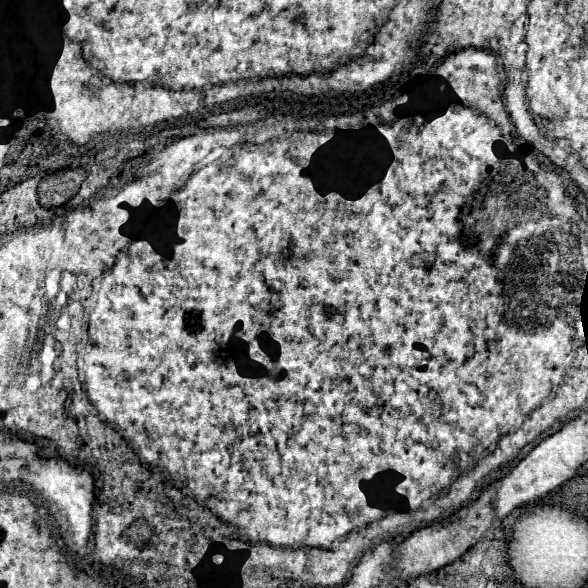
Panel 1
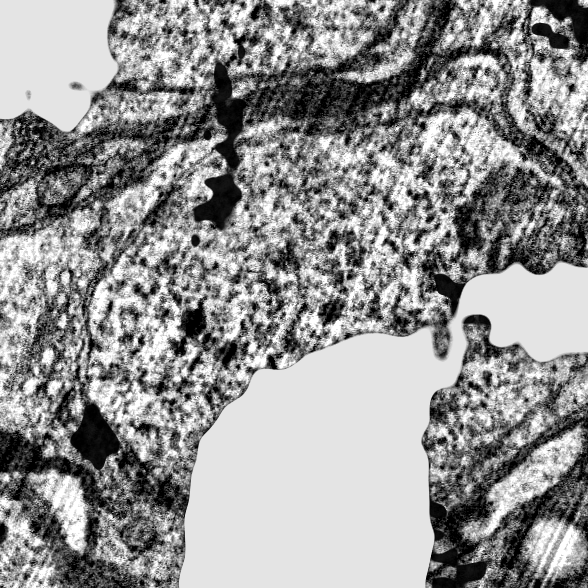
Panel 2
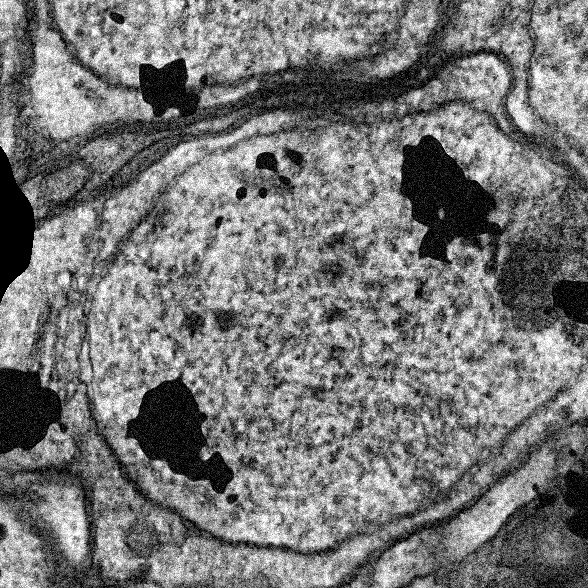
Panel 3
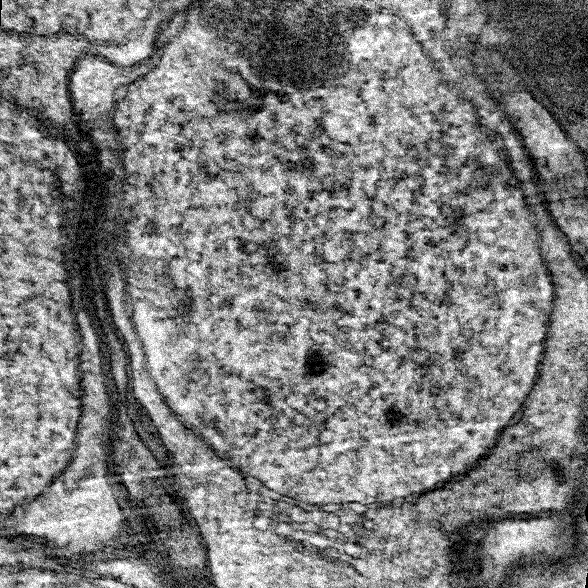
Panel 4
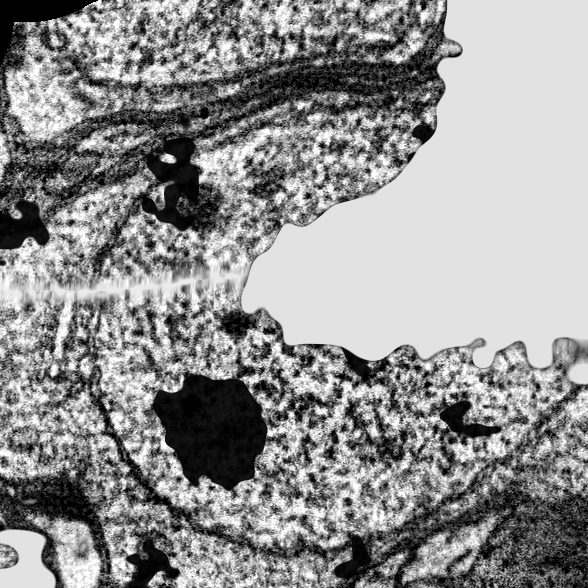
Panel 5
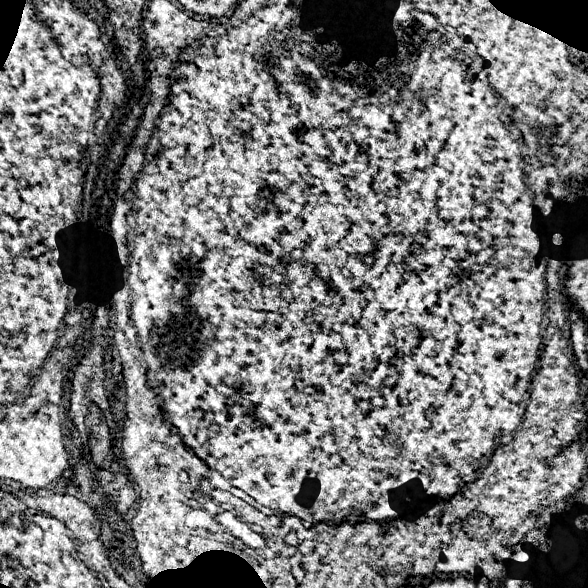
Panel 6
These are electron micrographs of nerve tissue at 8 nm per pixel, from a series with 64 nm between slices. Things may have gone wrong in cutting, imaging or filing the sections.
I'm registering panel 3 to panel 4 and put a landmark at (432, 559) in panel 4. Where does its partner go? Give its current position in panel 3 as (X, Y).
(41, 453)

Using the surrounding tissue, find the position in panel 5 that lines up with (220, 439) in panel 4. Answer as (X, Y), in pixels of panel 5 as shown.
(135, 231)

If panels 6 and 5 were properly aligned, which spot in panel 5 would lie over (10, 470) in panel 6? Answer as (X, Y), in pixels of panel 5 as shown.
(16, 96)

